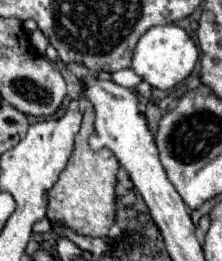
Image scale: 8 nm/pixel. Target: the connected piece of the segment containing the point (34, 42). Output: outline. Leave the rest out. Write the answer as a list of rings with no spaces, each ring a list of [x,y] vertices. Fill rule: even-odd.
[[[36,29],[36,31],[32,33],[32,37],[30,37],[30,45],[32,45],[40,55],[44,55],[44,51],[46,51],[46,47],[48,47],[48,39],[44,37],[44,33],[42,33],[40,29]]]

